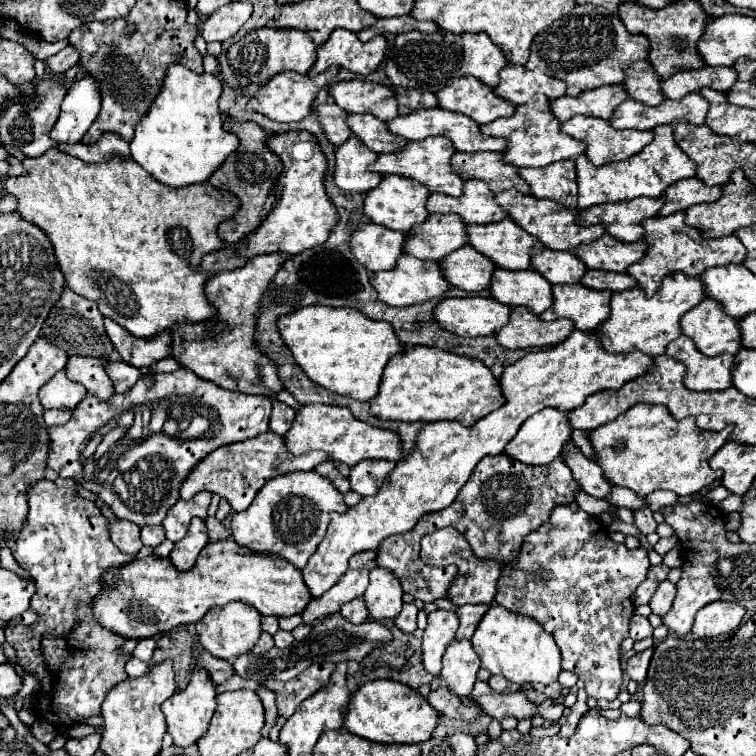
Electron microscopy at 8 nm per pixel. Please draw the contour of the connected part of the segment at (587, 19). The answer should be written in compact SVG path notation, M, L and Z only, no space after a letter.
M575 6L533 38L525 68L541 70L547 76L563 80L567 84L567 96L577 96L599 86L621 84L625 80L625 68L647 58L647 44L649 40L645 36L629 34L617 14L595 14L585 6Z

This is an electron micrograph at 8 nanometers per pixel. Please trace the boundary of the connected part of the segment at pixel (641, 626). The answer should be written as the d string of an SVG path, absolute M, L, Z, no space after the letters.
M635 614L631 618L631 638L633 640L643 640L643 638L647 638L651 634L653 634L653 626L649 624L649 620L645 616Z

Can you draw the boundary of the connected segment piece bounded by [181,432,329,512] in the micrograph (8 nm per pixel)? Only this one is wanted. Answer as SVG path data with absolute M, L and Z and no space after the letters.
M265 432L253 440L245 440L241 444L227 444L225 448L217 448L217 452L211 452L197 468L193 470L193 476L185 480L181 486L181 498L191 500L197 492L211 492L225 498L235 512L247 510L253 502L255 494L275 476L297 472L297 470L313 470L321 460L329 460L321 452L307 452L301 456L289 454L285 448L283 436L277 436L273 432Z

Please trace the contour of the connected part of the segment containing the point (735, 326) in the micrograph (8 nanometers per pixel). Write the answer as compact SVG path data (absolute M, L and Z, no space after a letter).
M709 298L685 312L679 322L681 332L689 336L705 356L717 356L721 352L735 354L741 348L739 322L729 320L729 316L721 312L721 304L713 304Z

